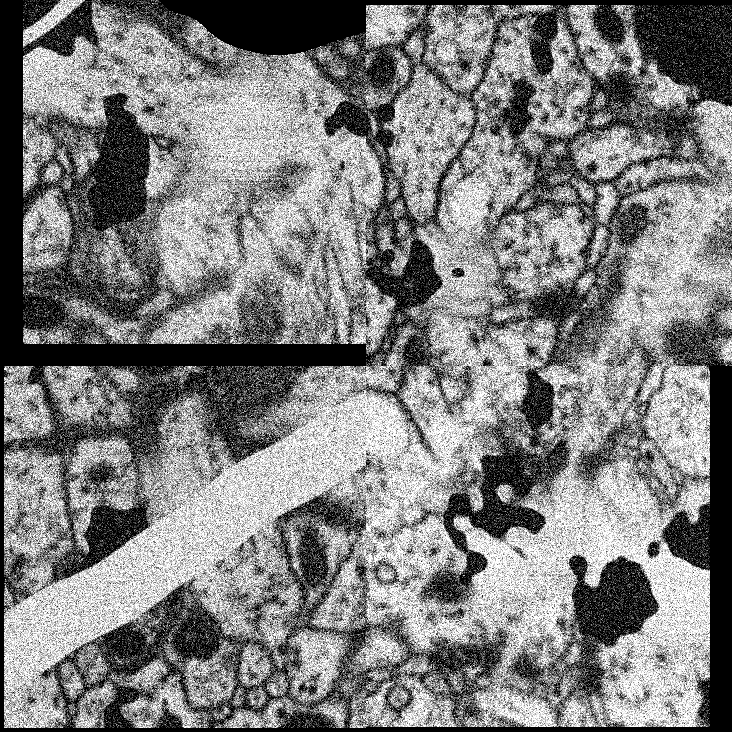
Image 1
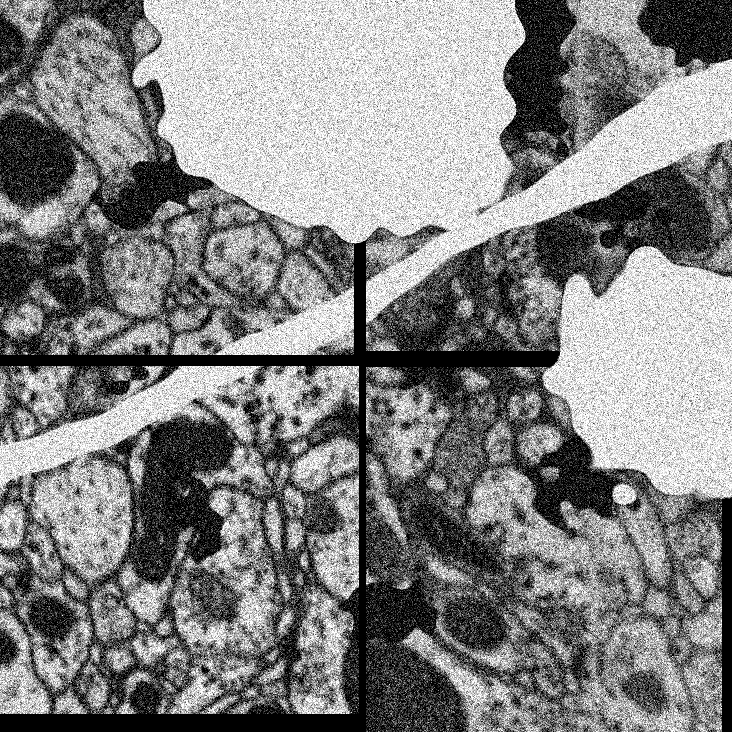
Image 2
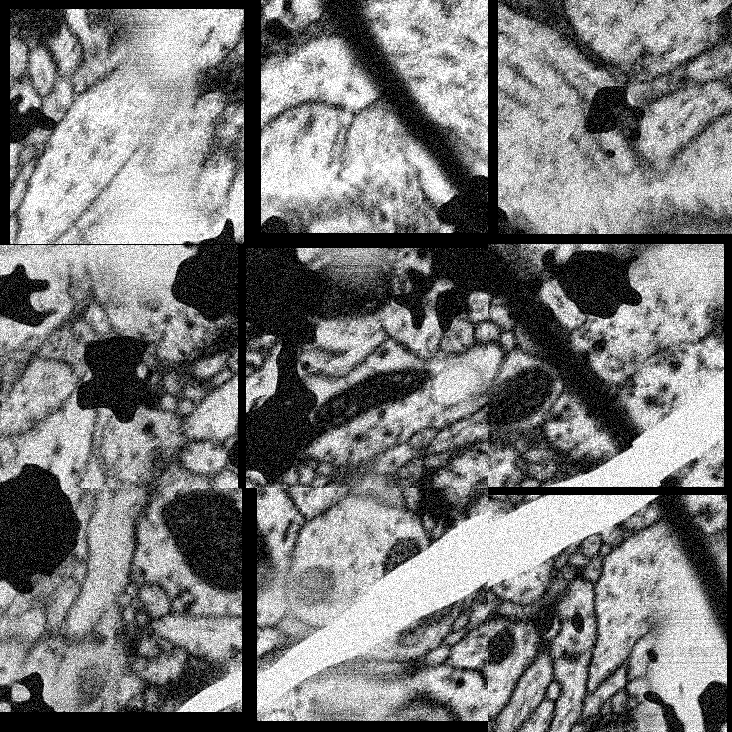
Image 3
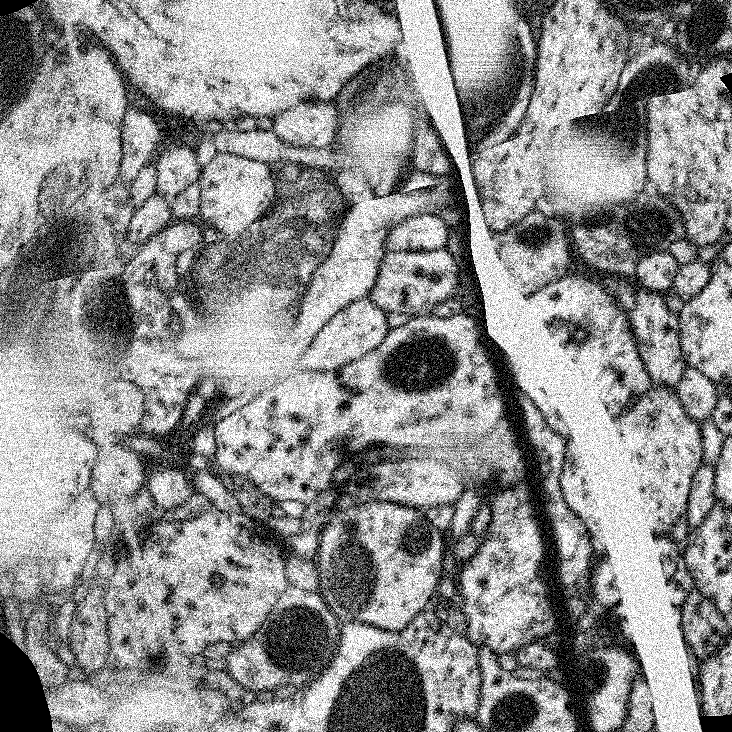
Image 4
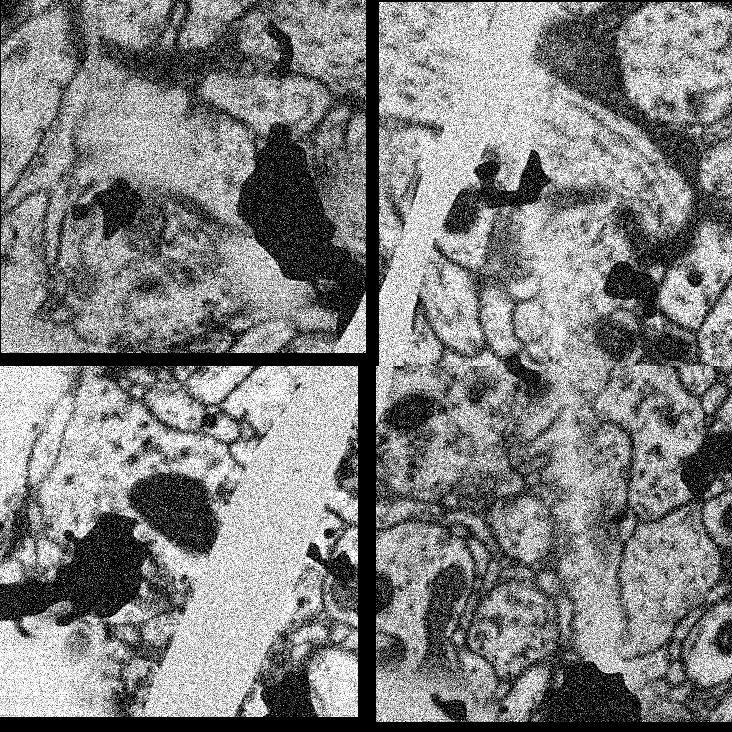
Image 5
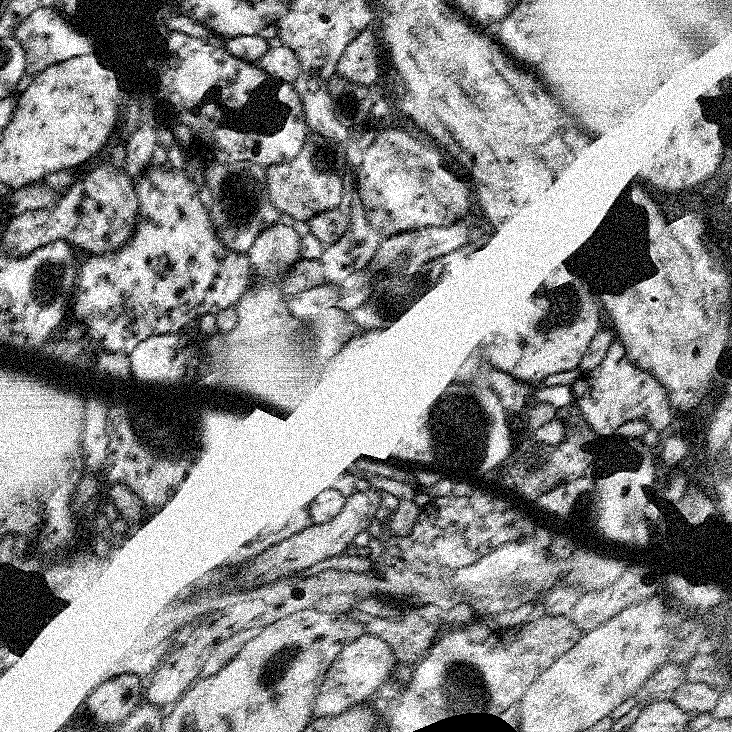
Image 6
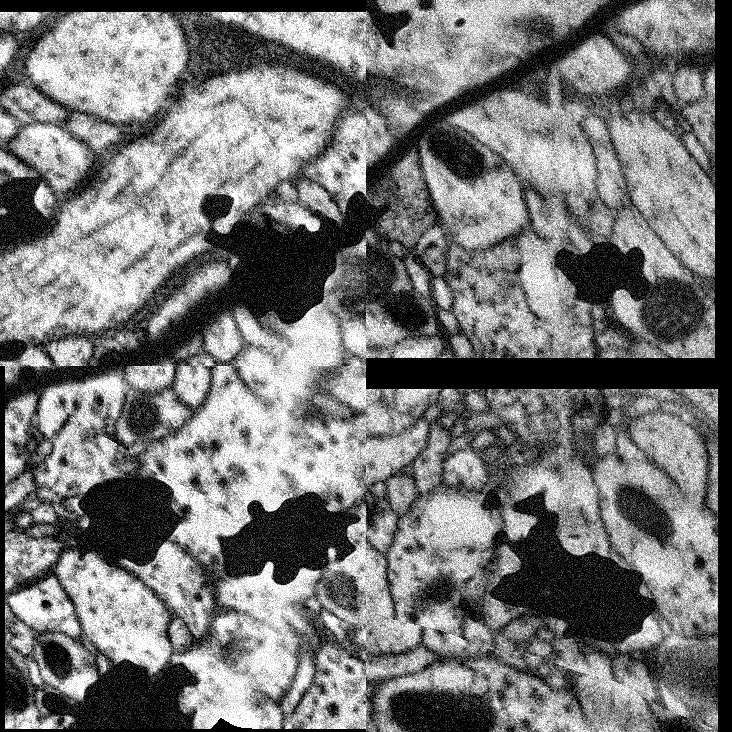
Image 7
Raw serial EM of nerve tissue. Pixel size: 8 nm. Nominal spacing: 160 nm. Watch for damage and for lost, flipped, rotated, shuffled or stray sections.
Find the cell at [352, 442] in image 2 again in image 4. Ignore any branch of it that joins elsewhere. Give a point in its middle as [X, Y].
[421, 482]

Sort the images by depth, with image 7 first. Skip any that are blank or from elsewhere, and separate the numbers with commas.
7, 6, 3, 5, 1, 4, 2

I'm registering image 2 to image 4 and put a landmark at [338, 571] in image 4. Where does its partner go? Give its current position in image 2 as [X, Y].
[401, 562]

